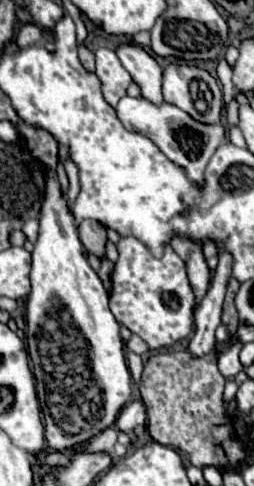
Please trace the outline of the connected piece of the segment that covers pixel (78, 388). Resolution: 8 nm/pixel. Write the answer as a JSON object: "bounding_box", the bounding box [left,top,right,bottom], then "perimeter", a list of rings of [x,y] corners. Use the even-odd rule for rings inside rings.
{"bounding_box":[27,166,131,452],"perimeter":[[[43,166],[45,198],[39,214],[39,236],[33,248],[33,270],[31,270],[31,294],[27,298],[27,350],[33,360],[33,374],[37,380],[37,396],[45,418],[45,440],[53,452],[63,452],[89,442],[93,436],[103,432],[117,420],[119,410],[131,396],[131,374],[125,364],[123,340],[119,324],[109,310],[107,290],[89,266],[83,252],[83,244],[77,236],[77,222],[69,208],[67,194],[63,192],[57,172]]]}

